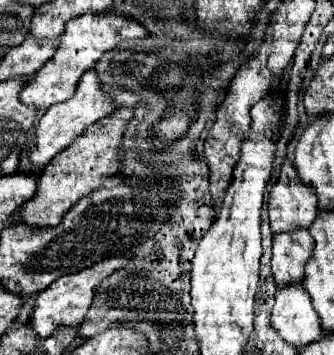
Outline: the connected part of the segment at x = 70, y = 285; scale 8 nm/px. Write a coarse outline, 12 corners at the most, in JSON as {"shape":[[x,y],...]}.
{"shape":[[112,256],[42,290],[28,328],[38,338],[76,328],[94,288],[126,264]]}

